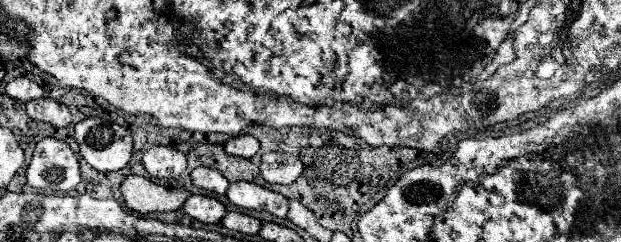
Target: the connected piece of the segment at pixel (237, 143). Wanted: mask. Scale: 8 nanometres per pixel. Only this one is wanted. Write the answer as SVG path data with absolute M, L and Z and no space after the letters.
M236 136L236 138L230 138L226 144L224 144L224 150L232 156L240 156L240 158L252 158L258 150L260 150L260 142L254 138L254 136Z

